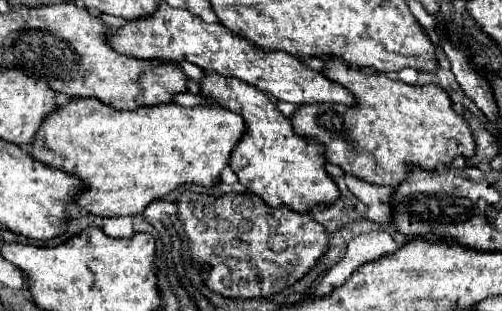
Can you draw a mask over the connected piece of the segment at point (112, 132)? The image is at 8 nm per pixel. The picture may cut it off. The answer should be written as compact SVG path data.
M74 99L66 107L58 107L58 111L46 117L40 129L46 147L72 161L72 173L88 185L88 191L80 193L76 203L98 217L142 215L152 201L166 197L182 185L214 187L220 181L222 169L230 161L232 149L246 133L242 115L226 107L180 107L176 103L168 103L140 107L136 111L118 111L98 99Z

